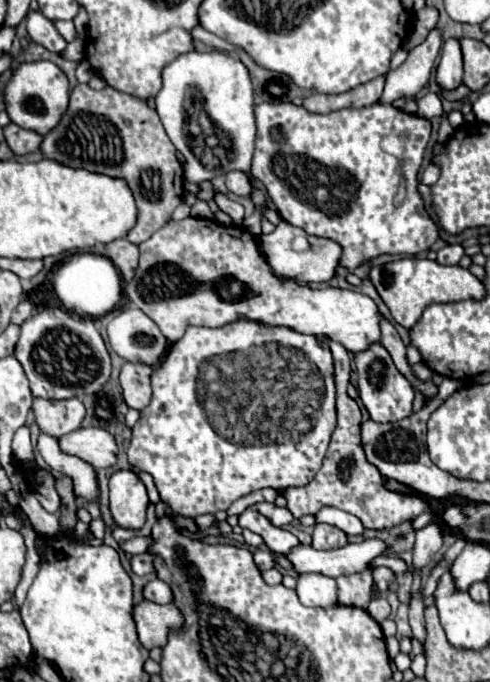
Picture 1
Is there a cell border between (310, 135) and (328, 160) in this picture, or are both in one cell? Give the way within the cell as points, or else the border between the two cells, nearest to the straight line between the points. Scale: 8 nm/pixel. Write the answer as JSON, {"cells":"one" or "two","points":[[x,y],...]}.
{"cells":"one","points":[[312,151]]}

